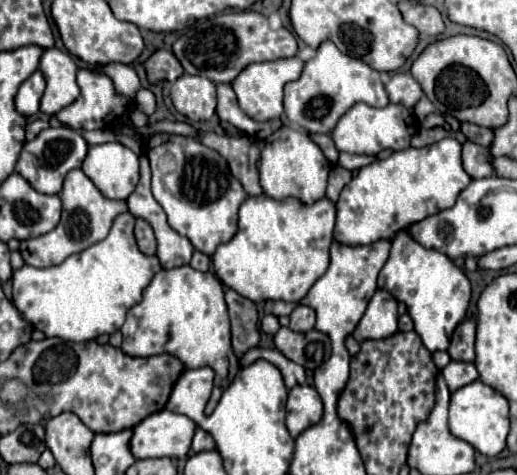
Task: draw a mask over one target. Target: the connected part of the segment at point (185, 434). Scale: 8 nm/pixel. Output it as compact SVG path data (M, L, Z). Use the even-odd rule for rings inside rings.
M167 409L149 415L133 429L131 453L135 459L185 459L191 451L191 441L197 431L197 423L185 415L171 413Z

